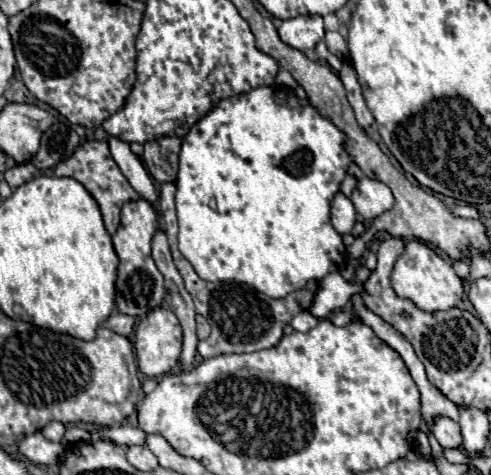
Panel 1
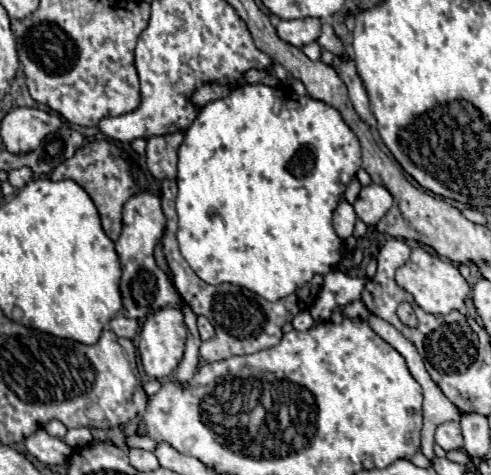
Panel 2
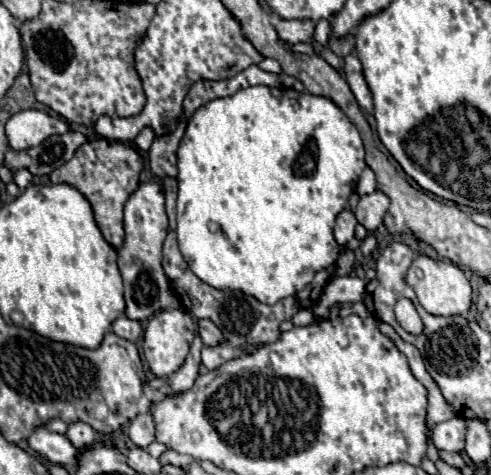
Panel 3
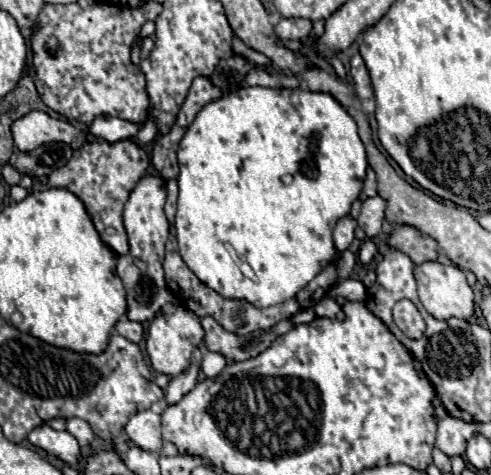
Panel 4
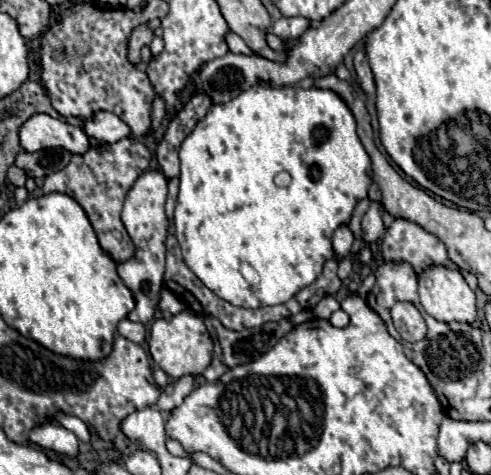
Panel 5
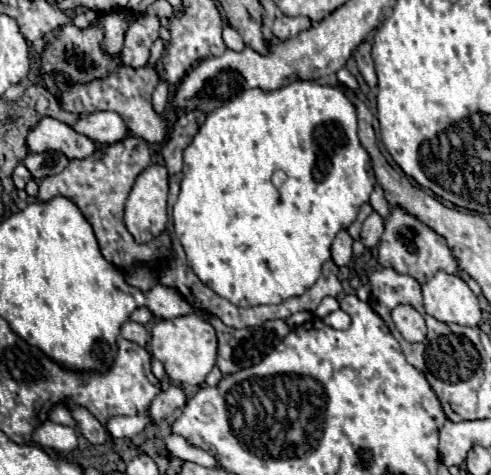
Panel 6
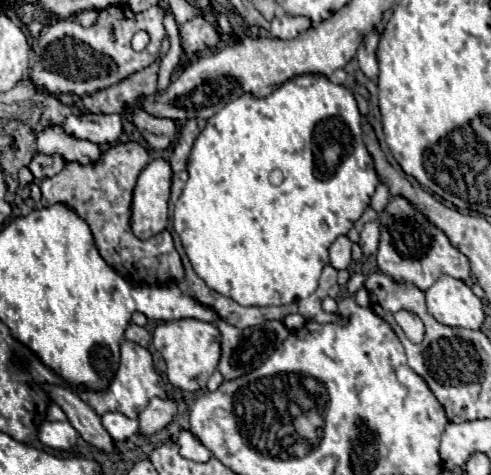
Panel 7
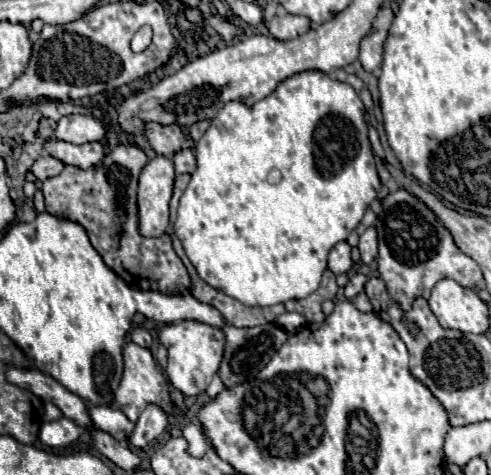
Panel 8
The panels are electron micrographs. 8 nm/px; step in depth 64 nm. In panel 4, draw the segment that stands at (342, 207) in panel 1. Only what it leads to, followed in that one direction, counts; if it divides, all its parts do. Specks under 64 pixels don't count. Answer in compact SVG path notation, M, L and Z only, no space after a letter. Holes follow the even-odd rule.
M350 216L348 218L342 218L336 224L336 228L334 228L334 246L336 246L338 252L348 250L348 246L354 240L354 228L356 228L356 222Z

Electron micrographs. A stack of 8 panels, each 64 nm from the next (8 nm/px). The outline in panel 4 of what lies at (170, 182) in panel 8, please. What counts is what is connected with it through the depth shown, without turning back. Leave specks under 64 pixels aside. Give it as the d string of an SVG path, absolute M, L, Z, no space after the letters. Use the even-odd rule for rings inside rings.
M142 176L124 206L124 226L130 240L130 252L118 258L118 276L124 282L128 294L128 318L136 322L146 322L162 310L164 304L174 304L174 296L166 290L164 282L164 244L168 238L168 218L164 214L166 184L160 176Z

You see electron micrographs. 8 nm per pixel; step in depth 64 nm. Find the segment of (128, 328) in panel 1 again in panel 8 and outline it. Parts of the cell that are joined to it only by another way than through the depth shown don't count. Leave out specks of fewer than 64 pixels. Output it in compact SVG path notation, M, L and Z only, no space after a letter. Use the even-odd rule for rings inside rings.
M132 328L132 330L130 330L130 338L132 338L134 344L144 346L144 348L150 348L150 344L152 344L152 336L150 336L150 332L144 330L144 328Z

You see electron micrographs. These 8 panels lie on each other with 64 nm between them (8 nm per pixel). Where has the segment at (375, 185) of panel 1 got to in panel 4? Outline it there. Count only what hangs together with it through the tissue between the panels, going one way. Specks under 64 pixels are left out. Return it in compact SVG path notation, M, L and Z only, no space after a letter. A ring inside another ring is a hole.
M380 196L364 200L362 212L360 212L360 218L358 218L358 226L366 232L366 238L374 238L374 236L380 234L384 210L386 210L386 204Z

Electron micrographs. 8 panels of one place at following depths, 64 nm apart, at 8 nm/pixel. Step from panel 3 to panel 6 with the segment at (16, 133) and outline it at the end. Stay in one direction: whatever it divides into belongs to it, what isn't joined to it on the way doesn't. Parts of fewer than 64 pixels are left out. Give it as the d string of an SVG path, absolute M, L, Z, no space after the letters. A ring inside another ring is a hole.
M44 118L40 124L28 132L28 148L32 152L62 152L68 160L88 158L96 152L96 146L86 136L74 132L68 124L62 124L54 118Z

